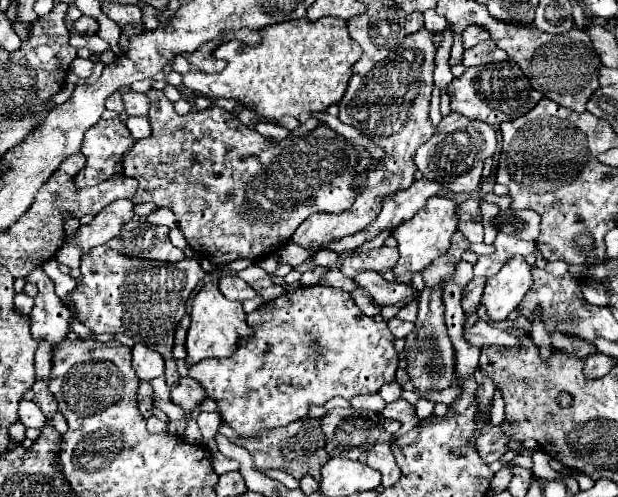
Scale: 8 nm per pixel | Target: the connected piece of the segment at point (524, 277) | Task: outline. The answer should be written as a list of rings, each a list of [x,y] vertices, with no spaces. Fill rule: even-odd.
[[[513,256],[495,276],[487,278],[481,302],[487,306],[491,320],[507,320],[507,316],[519,306],[533,284],[531,272],[533,266],[529,266],[523,256]]]

